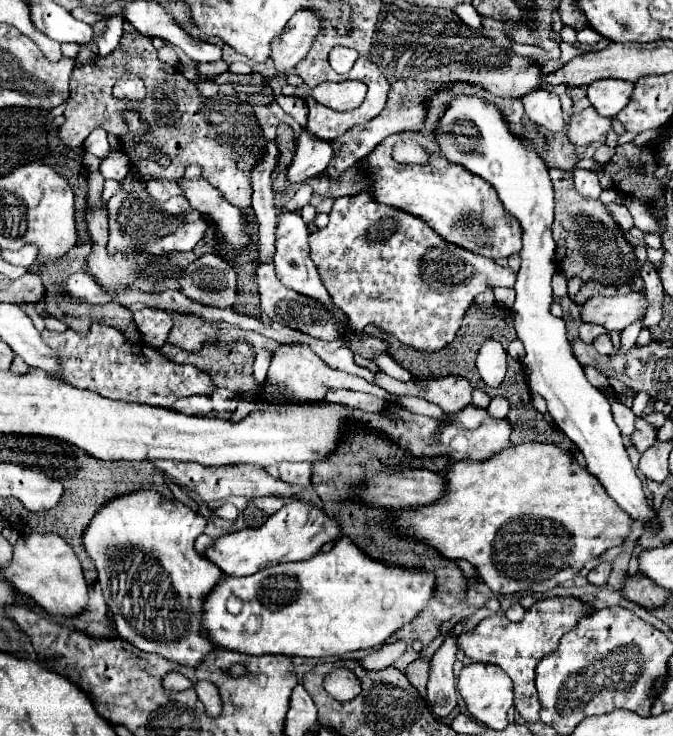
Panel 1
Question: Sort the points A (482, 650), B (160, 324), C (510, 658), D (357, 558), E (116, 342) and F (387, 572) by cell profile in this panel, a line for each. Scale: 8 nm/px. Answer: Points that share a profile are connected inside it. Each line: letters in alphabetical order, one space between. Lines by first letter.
A C
B
D F
E

